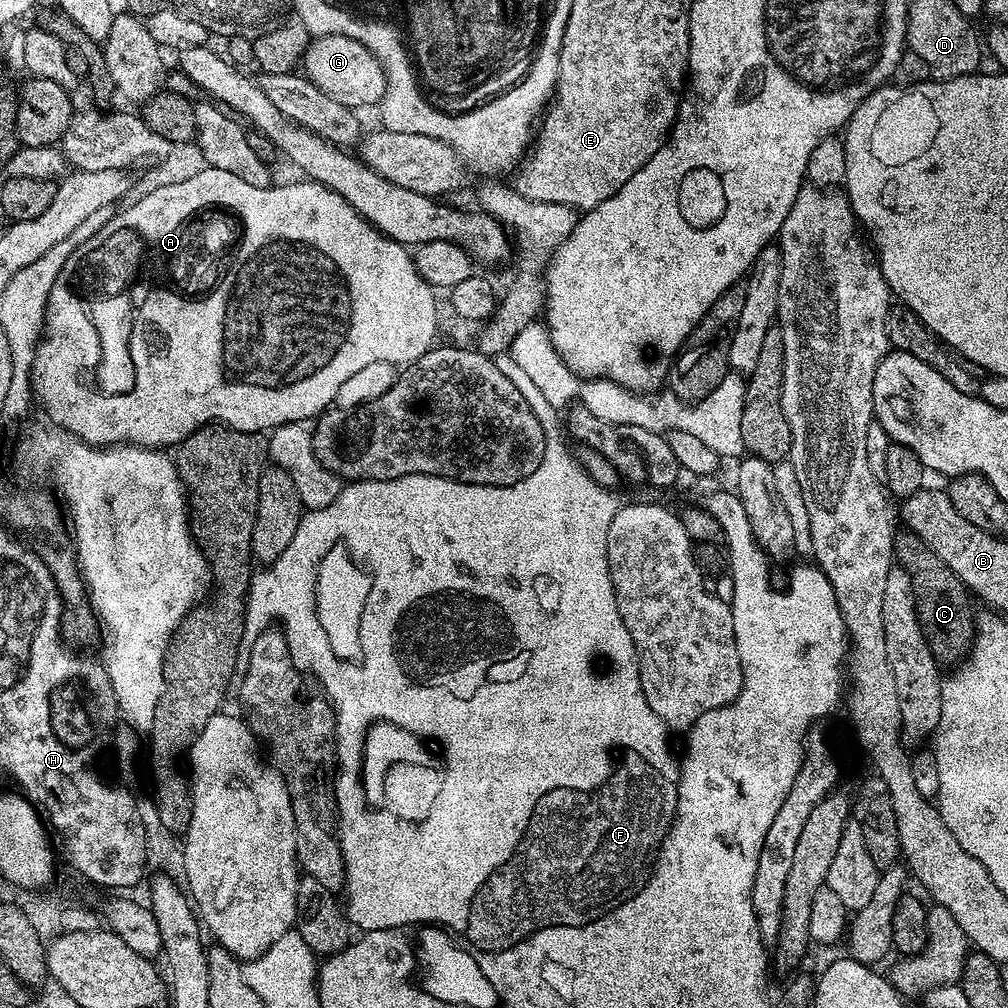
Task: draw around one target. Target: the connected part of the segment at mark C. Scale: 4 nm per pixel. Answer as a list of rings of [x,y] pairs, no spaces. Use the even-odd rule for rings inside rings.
[[[897,531],[894,560],[912,579],[912,593],[916,595],[916,616],[937,664],[959,665],[971,650],[976,634],[977,613],[972,612],[973,597],[956,577],[954,570],[950,570],[950,566],[946,566],[946,562],[942,562],[942,558],[938,558],[938,554],[934,554],[934,550],[930,550],[930,546],[926,546],[926,542],[922,542],[922,538],[912,532]]]

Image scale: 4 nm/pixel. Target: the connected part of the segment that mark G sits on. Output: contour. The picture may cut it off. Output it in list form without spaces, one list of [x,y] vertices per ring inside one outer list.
[[[321,36],[309,43],[302,61],[303,71],[322,94],[330,94],[334,102],[353,110],[379,105],[388,85],[389,77],[379,58],[364,44],[363,39],[354,36]]]

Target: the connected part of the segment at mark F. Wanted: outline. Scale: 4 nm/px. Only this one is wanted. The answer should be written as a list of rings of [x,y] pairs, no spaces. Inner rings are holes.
[[[632,754],[627,757],[620,765],[611,769],[607,780],[601,783],[599,788],[591,790],[581,790],[579,788],[559,788],[550,790],[550,794],[542,794],[536,797],[534,814],[524,831],[524,837],[521,838],[519,846],[514,850],[514,854],[486,882],[476,891],[476,897],[472,900],[470,914],[466,921],[468,927],[467,943],[473,949],[481,948],[484,952],[495,954],[504,952],[508,948],[514,948],[518,942],[522,942],[532,933],[549,928],[550,926],[578,926],[586,924],[589,920],[597,920],[599,916],[612,912],[622,902],[626,902],[634,894],[638,894],[640,889],[648,882],[649,876],[652,875],[652,866],[654,857],[660,850],[660,844],[664,840],[664,835],[672,827],[672,820],[676,816],[676,786],[673,781],[667,780],[662,773],[657,772],[656,765],[651,764],[648,760],[643,760],[638,755]]]

